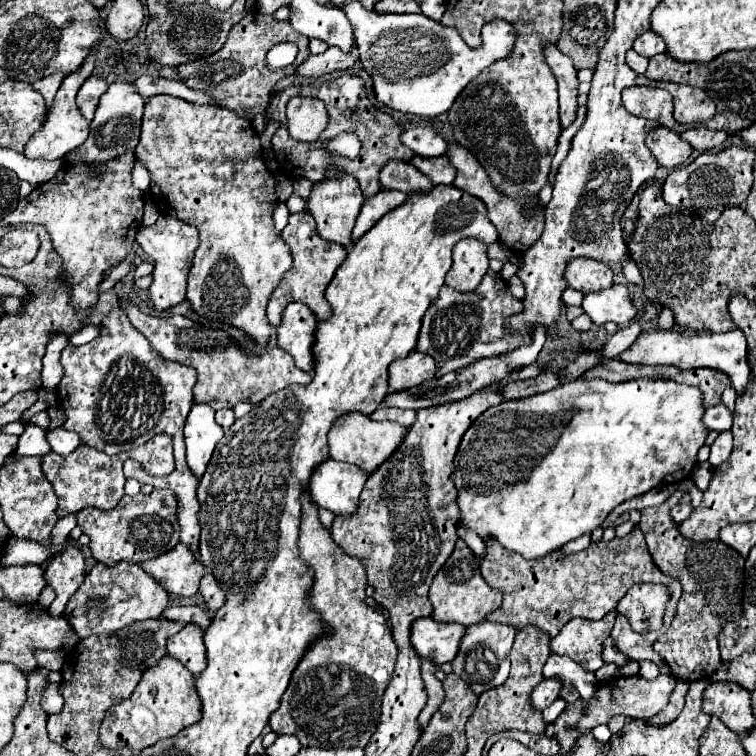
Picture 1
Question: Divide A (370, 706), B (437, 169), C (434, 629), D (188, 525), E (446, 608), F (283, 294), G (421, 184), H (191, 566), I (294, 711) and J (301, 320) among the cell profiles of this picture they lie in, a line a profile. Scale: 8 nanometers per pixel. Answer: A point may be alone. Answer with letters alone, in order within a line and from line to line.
A I
B
C
D
E
F
G
H
J

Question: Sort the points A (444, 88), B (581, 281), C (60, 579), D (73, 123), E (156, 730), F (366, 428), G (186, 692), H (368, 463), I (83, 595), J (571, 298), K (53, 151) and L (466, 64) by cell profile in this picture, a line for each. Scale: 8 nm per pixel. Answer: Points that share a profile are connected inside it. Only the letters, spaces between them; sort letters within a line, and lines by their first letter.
A L
B
C
D K
E G
F H
I
J

